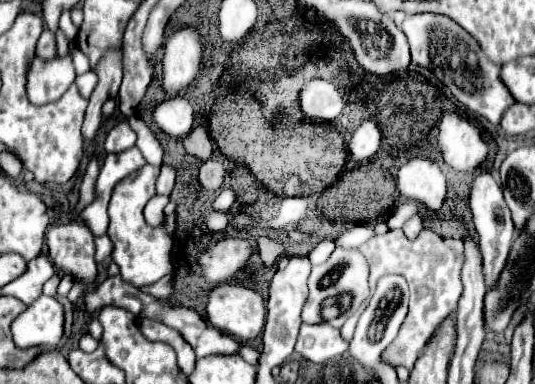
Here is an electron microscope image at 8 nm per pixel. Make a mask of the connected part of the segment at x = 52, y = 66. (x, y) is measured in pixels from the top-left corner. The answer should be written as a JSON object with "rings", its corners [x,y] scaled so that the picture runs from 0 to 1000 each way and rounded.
{"rings":[[[101,151],[101,156],[64,156],[52,182],[52,260],[60,271],[105,266],[138,214],[135,151]]]}

